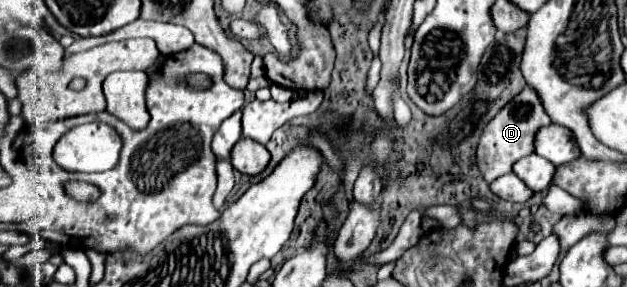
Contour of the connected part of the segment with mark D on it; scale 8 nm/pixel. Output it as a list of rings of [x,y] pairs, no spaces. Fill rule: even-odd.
[[[526,87],[518,97],[514,97],[514,101],[510,101],[510,105],[506,105],[506,109],[502,109],[502,113],[498,113],[498,117],[494,117],[494,121],[490,121],[490,125],[486,125],[482,133],[482,139],[478,145],[478,167],[484,179],[488,183],[496,181],[498,177],[510,173],[512,165],[518,159],[534,153],[534,135],[538,127],[548,123],[550,123],[550,117],[544,111],[538,93]]]

